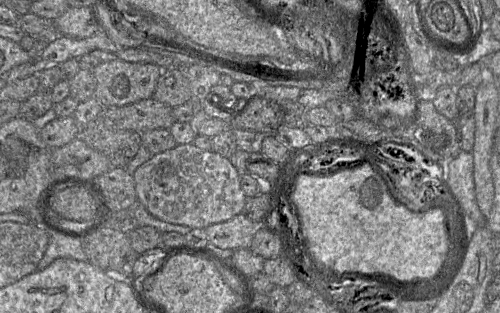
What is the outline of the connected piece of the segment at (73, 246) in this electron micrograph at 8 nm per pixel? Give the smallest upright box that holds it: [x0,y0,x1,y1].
[37,226,87,270]

